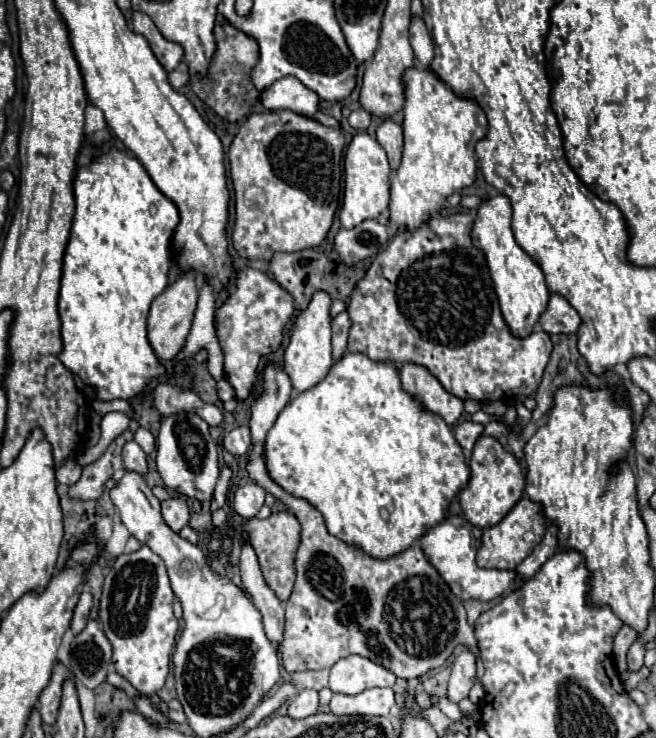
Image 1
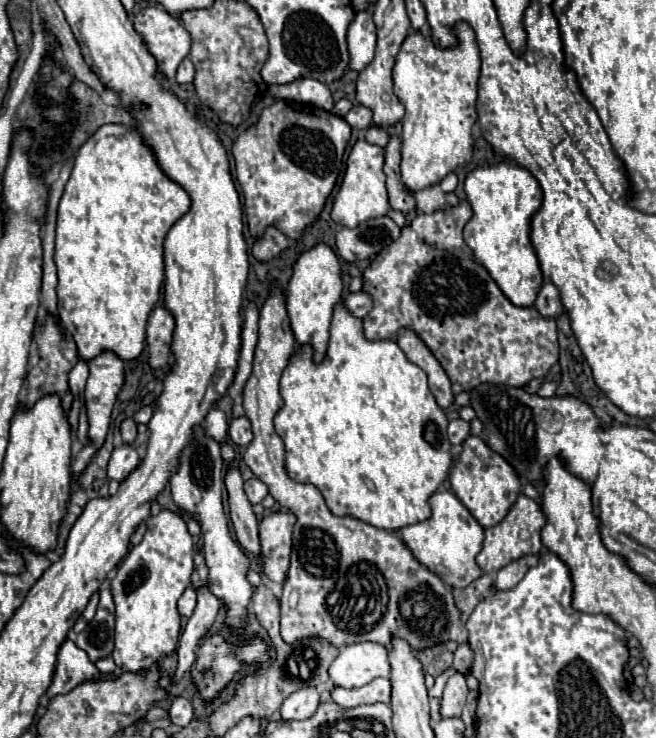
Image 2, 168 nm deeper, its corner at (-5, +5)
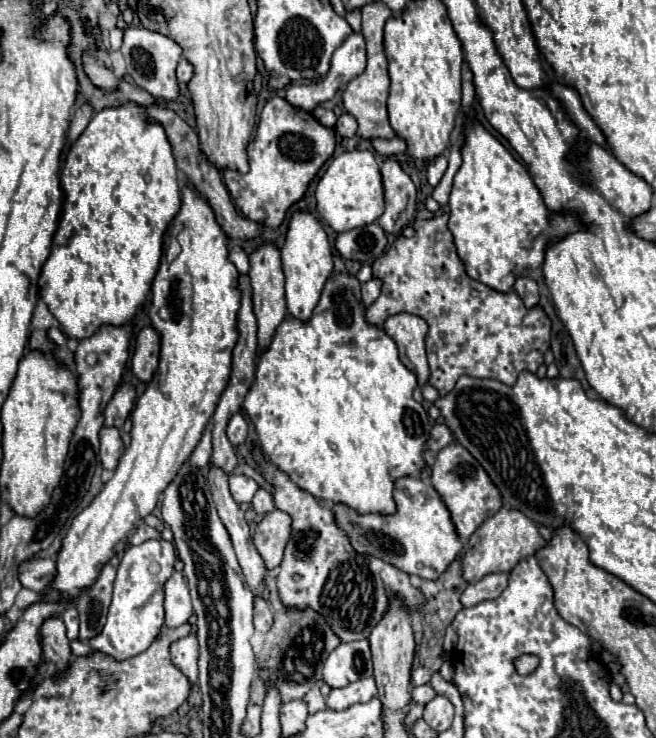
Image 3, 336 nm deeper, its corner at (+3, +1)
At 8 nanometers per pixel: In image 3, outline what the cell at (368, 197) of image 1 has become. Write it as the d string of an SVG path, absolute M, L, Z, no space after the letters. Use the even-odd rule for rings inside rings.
M346 151L332 159L316 187L318 213L336 231L350 231L374 223L384 213L384 193L378 163L372 151Z

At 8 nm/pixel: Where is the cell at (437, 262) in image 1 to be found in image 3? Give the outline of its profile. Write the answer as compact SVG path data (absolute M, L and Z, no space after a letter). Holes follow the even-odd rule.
M448 213L436 215L432 219L414 221L414 237L398 237L384 255L380 255L372 263L372 275L382 281L380 297L366 309L366 321L374 327L382 327L384 321L398 313L418 315L428 323L426 333L426 353L430 363L430 385L438 389L444 397L448 395L456 381L462 375L468 377L488 377L496 379L504 385L514 385L522 371L536 373L536 369L544 361L544 353L550 349L550 319L542 311L542 307L526 309L522 299L510 293L498 293L486 287L480 281L474 281L466 275L462 261L458 259L452 233L448 229Z

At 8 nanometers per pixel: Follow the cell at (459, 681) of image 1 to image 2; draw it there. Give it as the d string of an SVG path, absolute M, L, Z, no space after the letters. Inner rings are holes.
M456 673L448 679L444 687L444 695L440 701L440 717L460 717L462 707L466 703L468 685L462 673Z

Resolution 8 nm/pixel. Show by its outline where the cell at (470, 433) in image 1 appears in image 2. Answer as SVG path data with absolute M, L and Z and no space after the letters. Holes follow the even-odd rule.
M454 419L448 425L448 439L452 445L460 445L470 435L470 425L464 419Z

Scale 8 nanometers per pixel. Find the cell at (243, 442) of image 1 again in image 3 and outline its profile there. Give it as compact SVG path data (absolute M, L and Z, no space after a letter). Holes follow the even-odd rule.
M236 413L230 417L228 421L228 427L226 427L226 435L228 435L228 441L238 447L246 441L246 435L248 435L248 421L244 419L242 413Z

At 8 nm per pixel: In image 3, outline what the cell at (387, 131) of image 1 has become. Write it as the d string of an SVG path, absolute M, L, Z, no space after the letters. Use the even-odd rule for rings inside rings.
M386 159L380 165L380 173L382 173L386 209L378 219L378 223L388 235L400 235L400 231L414 219L416 187L394 159Z

